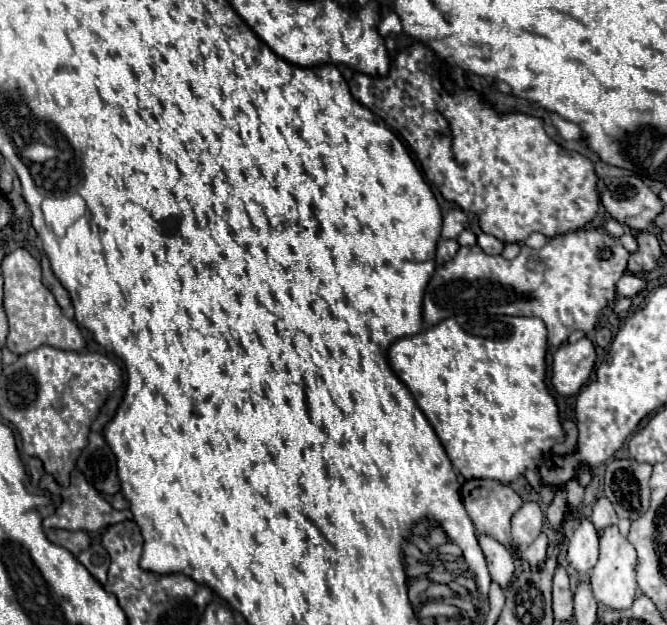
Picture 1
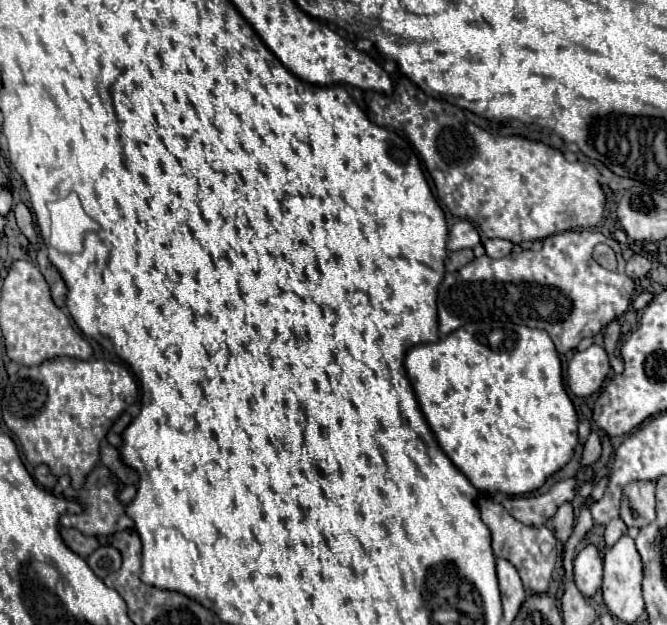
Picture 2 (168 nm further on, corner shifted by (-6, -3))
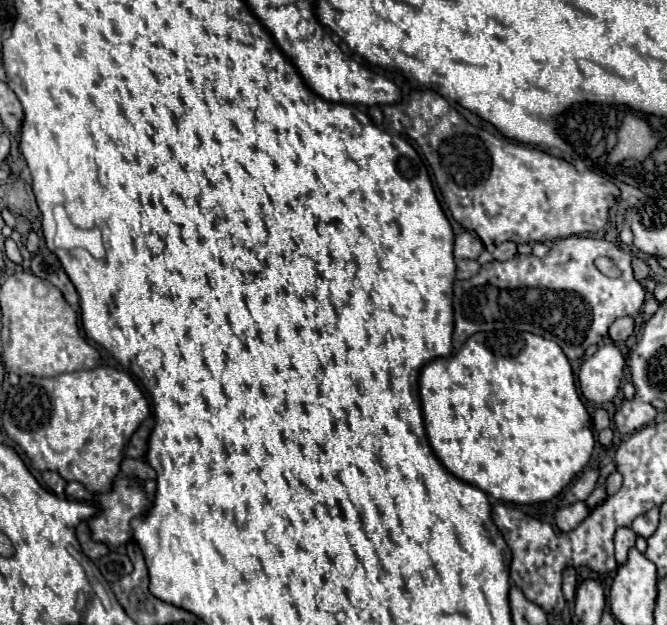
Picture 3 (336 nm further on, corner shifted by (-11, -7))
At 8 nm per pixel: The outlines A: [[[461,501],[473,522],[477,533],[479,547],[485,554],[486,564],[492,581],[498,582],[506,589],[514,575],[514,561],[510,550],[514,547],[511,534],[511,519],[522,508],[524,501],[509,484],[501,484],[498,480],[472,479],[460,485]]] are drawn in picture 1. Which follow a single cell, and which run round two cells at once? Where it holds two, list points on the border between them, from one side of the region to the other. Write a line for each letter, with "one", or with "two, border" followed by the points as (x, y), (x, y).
A: two, border (477, 532), (484, 531), (492, 535), (510, 549)

